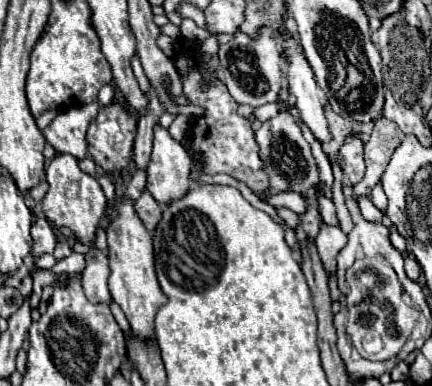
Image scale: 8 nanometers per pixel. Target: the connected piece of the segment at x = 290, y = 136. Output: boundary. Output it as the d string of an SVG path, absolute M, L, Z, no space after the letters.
M281 112L281 114L277 114L275 118L263 122L263 126L257 130L255 136L257 136L259 148L261 148L261 160L263 160L265 166L267 166L267 174L269 174L269 182L271 182L271 192L273 192L273 194L279 194L279 192L291 190L291 192L297 192L297 194L305 196L305 190L307 190L307 188L317 186L319 208L321 208L323 222L329 224L329 226L337 226L339 220L337 220L335 206L333 206L331 200L327 200L327 198L321 196L317 166L315 166L315 160L313 160L313 156L311 156L309 144L305 142L305 138L303 138L303 134L301 134L299 124L297 124L287 112Z

